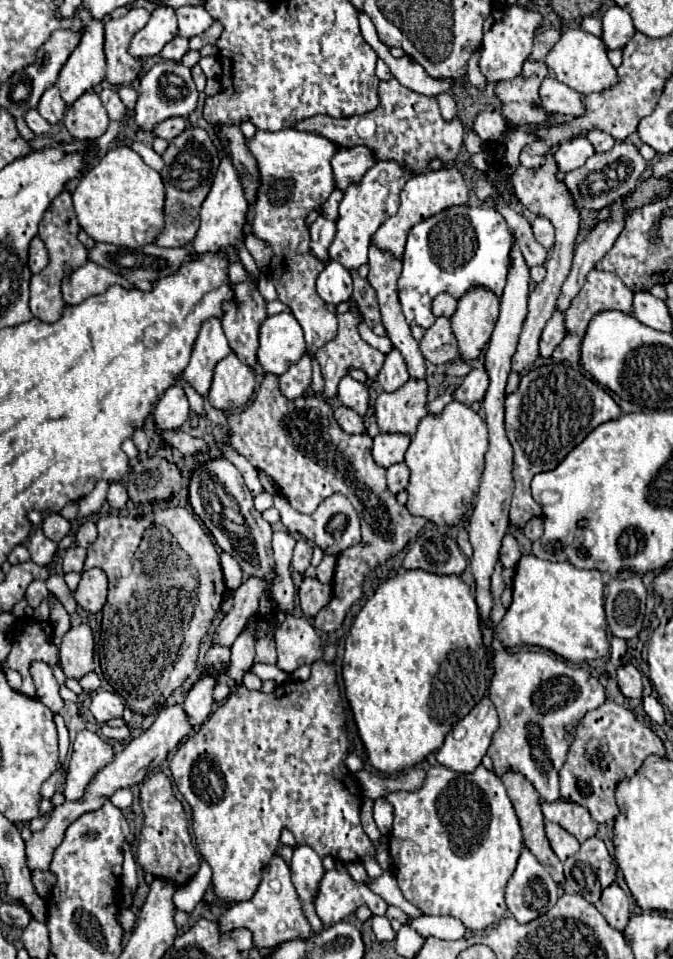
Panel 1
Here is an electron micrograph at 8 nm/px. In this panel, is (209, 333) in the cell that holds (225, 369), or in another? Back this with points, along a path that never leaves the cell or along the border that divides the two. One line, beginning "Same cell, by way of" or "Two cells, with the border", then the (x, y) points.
Two cells, with the border (207, 397), (216, 364), (232, 352)

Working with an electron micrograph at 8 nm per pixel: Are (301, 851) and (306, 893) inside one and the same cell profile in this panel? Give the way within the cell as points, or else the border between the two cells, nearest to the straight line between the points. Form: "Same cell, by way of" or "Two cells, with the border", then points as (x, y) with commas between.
Same cell, by way of (304, 893)

